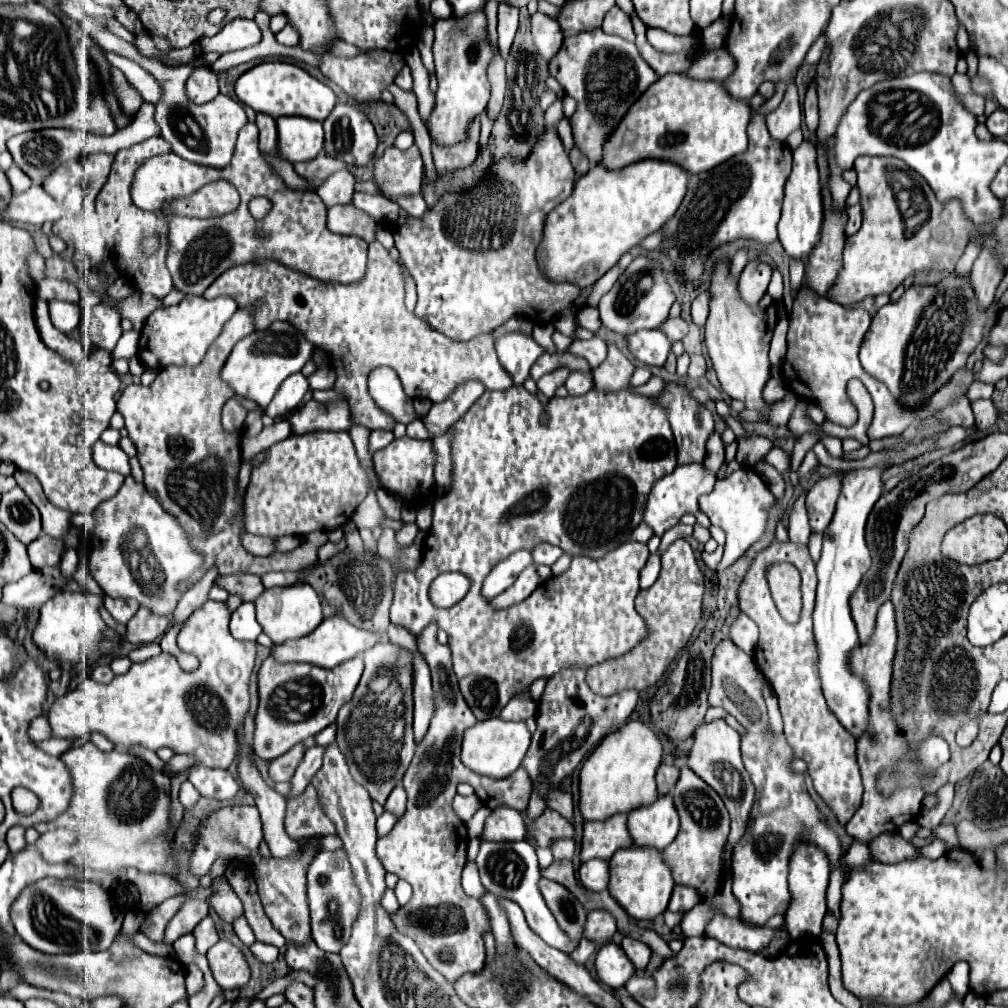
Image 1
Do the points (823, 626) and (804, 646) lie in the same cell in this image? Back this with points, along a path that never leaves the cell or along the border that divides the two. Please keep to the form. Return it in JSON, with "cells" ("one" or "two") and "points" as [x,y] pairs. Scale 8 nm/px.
{"cells":"two","points":[[816,562],[818,588],[813,620],[814,636],[819,654],[819,673],[826,702],[838,719]]}

